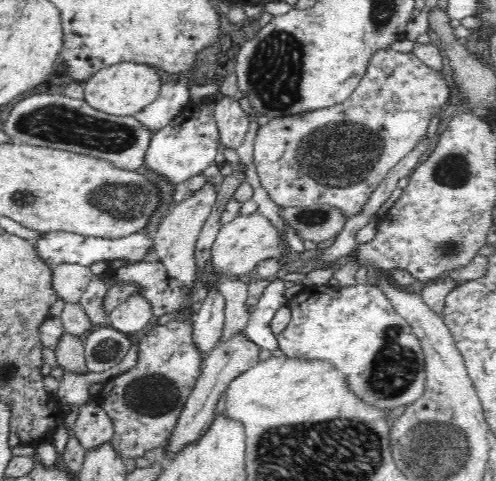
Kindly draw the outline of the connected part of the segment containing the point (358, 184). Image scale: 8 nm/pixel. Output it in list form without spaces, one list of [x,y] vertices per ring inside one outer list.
[[[385,49],[377,51],[370,60],[368,68],[364,76],[360,79],[357,87],[348,95],[348,98],[336,104],[333,108],[319,110],[316,112],[310,112],[305,116],[288,116],[283,119],[272,119],[266,122],[266,125],[261,126],[254,136],[254,153],[253,164],[255,166],[258,178],[260,179],[260,186],[262,190],[266,192],[266,196],[276,204],[276,206],[308,206],[312,203],[323,204],[324,206],[331,206],[336,210],[339,210],[339,214],[343,218],[349,219],[356,214],[360,214],[364,210],[364,204],[370,200],[372,193],[378,184],[384,180],[383,178],[390,172],[393,166],[418,142],[418,139],[426,133],[428,126],[430,126],[430,118],[434,114],[440,112],[440,108],[446,104],[451,95],[452,84],[446,80],[444,72],[440,70],[434,70],[434,67],[430,67],[419,60],[418,57],[412,55],[406,51],[400,52],[398,50]]]

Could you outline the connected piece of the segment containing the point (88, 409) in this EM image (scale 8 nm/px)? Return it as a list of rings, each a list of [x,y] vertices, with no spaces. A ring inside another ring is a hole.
[[[96,399],[78,406],[73,427],[74,438],[86,453],[101,448],[103,444],[109,444],[114,429]]]

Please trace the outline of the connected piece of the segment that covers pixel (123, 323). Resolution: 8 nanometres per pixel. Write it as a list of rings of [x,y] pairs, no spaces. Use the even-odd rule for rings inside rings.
[[[141,295],[130,296],[117,304],[107,315],[107,324],[127,335],[134,336],[151,320],[150,307]]]

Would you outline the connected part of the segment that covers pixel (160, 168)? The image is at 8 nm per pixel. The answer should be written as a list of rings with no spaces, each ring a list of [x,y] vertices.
[[[207,98],[200,104],[194,104],[190,100],[168,125],[152,134],[141,166],[160,176],[160,180],[170,186],[177,186],[202,174],[212,164],[220,148],[212,117],[213,104],[213,98]]]

